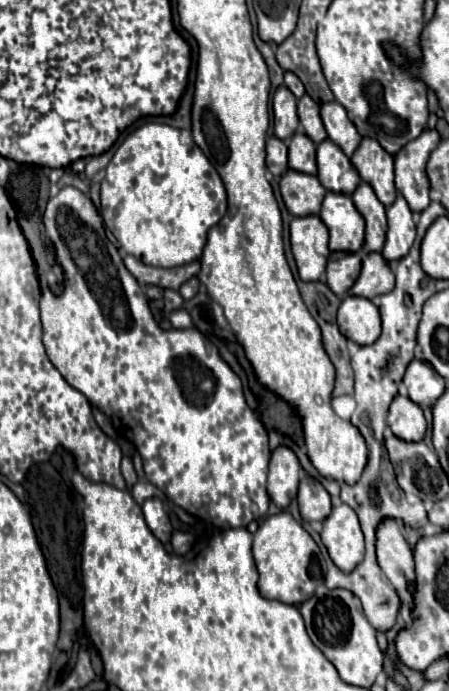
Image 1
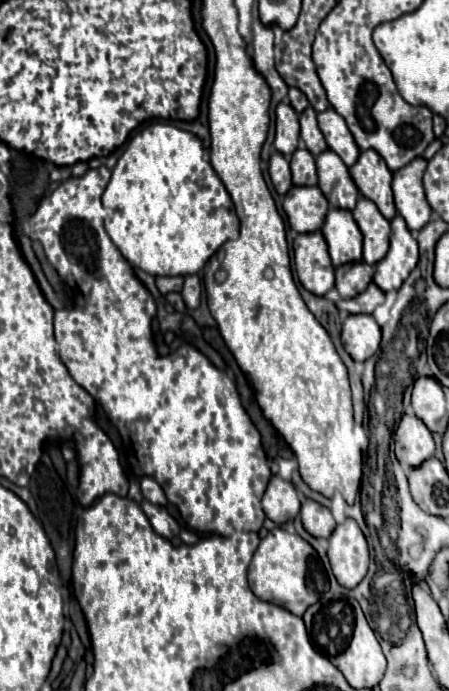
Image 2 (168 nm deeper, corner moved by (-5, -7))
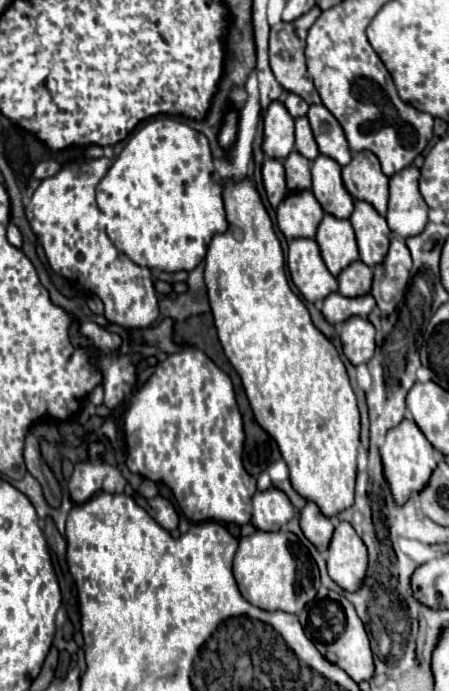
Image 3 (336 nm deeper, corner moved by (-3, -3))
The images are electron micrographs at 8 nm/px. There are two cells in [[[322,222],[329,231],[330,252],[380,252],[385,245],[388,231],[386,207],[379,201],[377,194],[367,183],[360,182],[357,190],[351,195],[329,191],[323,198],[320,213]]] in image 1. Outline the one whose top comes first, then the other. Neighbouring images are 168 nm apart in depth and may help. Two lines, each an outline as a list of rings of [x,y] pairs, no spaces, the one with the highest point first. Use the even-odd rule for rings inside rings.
[[[360,182],[350,197],[365,219],[365,244],[361,253],[382,251],[388,231],[385,205],[379,201],[372,187],[364,182]]]
[[[329,191],[318,215],[329,231],[330,252],[361,252],[365,244],[365,219],[350,195]]]

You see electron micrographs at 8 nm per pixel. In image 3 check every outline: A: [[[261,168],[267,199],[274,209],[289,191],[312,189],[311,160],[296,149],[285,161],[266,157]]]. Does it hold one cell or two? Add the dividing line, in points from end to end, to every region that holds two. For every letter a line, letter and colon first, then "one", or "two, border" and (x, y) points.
A: two, border (283, 161), (282, 165), (288, 191)

